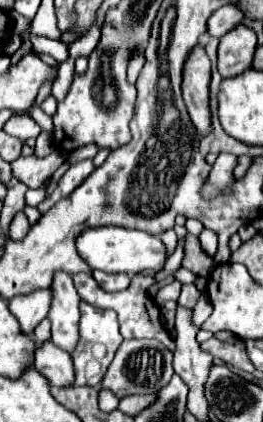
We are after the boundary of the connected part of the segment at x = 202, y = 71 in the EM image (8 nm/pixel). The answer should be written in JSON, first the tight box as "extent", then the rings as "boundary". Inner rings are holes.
{"extent":[183,45,211,137],"boundary":[[[201,45],[193,47],[187,63],[183,65],[183,101],[191,115],[191,121],[201,137],[211,133],[211,113],[209,113],[209,79],[211,61]]]}

